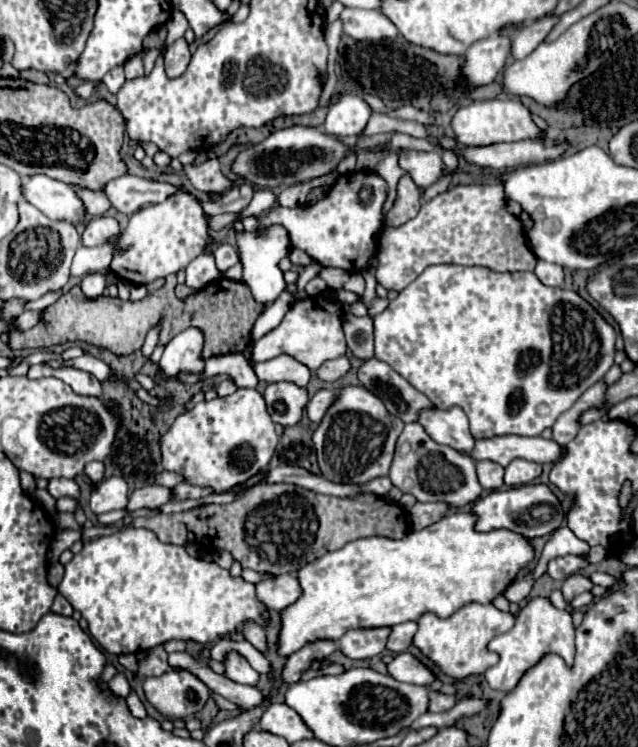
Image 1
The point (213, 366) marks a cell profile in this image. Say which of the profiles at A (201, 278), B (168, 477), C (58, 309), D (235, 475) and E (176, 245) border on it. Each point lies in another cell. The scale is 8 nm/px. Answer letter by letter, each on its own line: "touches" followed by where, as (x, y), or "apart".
A: apart
B: apart
C: touches (224, 354)
D: touches (246, 387)
E: apart

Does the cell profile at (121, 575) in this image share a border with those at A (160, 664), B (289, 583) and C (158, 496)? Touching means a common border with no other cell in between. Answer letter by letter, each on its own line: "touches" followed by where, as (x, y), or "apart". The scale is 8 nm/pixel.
A: touches (152, 648)
B: touches (258, 599)
C: apart

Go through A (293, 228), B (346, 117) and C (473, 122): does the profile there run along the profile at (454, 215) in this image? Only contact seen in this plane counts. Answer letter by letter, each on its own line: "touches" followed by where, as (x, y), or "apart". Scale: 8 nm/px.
A: touches (377, 247)
B: apart
C: apart

